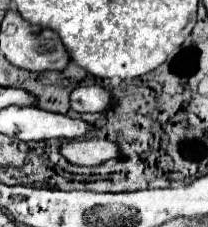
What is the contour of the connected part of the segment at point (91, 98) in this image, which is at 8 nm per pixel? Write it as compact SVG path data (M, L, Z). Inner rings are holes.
M79 86L71 92L69 104L75 112L105 112L111 106L111 92L101 86Z

